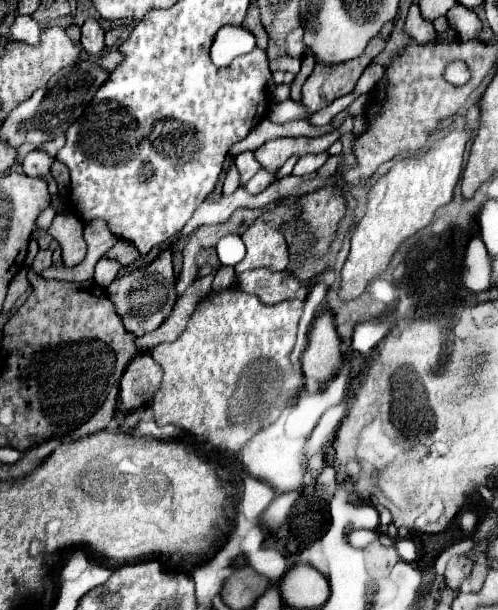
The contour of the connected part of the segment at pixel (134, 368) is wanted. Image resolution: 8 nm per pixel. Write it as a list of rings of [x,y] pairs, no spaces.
[[[136,354],[120,380],[120,412],[128,414],[152,400],[162,380],[160,366],[150,354]]]

